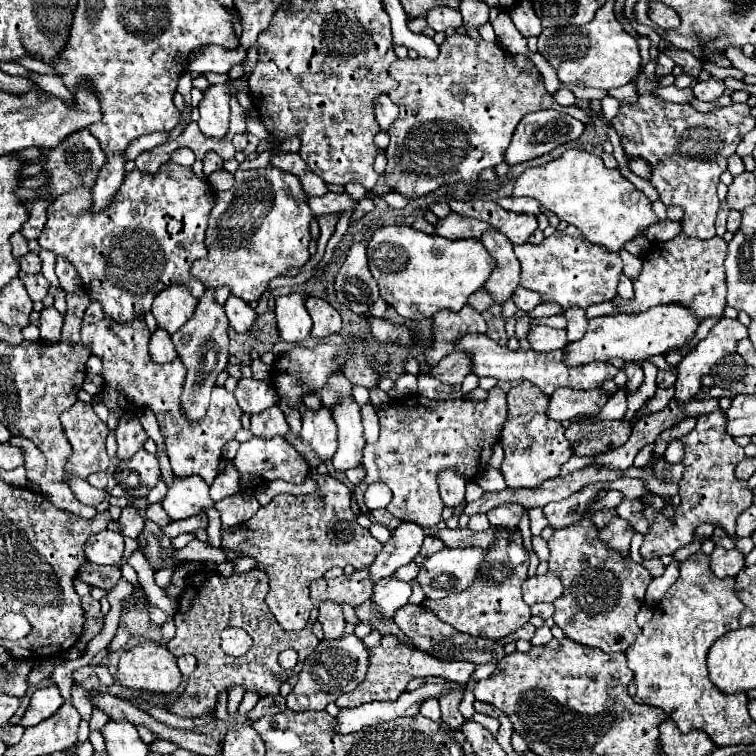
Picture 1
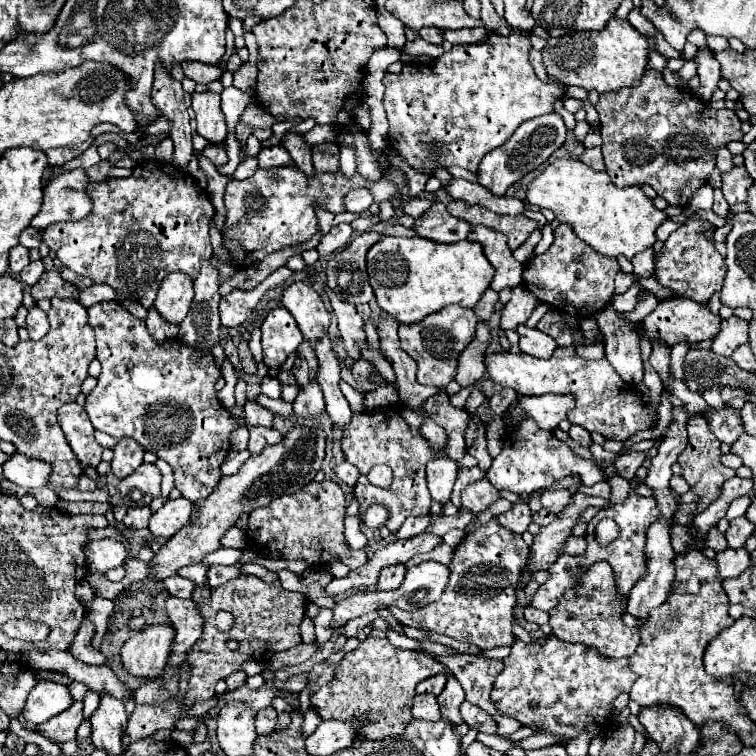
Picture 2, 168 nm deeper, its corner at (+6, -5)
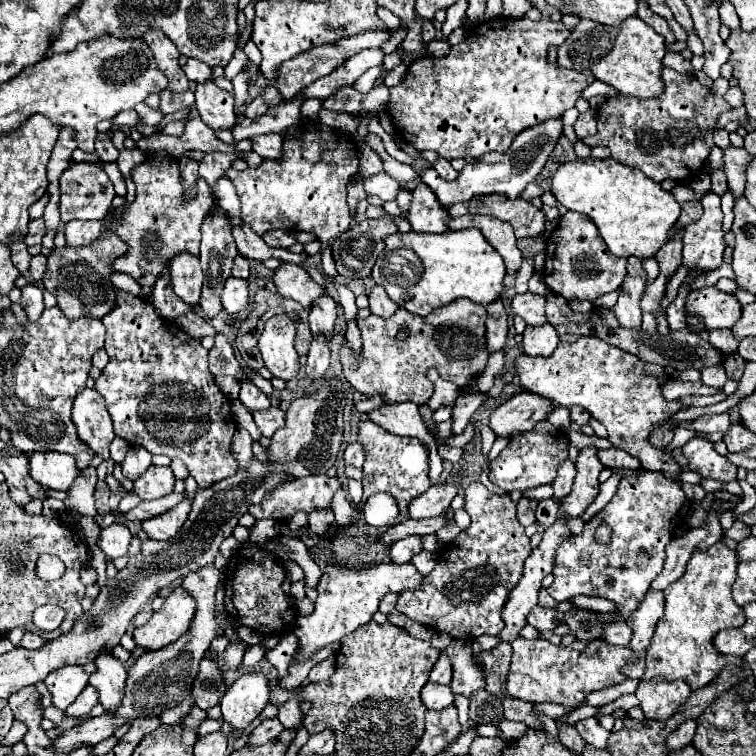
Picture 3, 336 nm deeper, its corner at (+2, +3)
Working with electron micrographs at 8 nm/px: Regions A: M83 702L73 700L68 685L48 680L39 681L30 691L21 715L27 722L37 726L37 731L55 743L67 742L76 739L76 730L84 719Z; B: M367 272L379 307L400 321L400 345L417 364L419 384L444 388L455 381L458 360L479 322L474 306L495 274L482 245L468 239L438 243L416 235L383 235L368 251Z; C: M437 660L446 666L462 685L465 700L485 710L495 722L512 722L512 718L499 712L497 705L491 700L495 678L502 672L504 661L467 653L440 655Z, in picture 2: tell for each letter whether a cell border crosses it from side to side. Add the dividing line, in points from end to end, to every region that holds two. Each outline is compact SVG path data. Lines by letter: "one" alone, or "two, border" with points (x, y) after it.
A: two, border (75, 701), (56, 715), (37, 727)
B: two, border (473, 309), (460, 303), (448, 304), (414, 323), (400, 324)
C: one

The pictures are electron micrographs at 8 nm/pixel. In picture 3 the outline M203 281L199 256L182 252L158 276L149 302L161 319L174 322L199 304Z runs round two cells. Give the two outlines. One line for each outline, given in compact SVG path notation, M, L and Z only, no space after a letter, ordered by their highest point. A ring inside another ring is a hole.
M182 252L169 262L168 267L174 294L189 306L198 305L204 281L199 256Z
M169 267L163 269L162 274L158 276L156 284L151 287L152 293L149 295L149 302L152 303L154 310L161 319L175 321L183 314L193 310L192 306L185 304L179 296L174 294L170 284Z

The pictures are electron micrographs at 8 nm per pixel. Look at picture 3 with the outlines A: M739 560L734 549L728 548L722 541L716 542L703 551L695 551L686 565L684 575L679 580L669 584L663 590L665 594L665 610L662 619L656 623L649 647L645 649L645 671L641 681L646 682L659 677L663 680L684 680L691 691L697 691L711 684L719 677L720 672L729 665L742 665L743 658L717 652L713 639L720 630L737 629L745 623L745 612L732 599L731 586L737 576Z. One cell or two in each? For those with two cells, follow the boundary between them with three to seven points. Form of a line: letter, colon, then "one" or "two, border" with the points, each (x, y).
A: one

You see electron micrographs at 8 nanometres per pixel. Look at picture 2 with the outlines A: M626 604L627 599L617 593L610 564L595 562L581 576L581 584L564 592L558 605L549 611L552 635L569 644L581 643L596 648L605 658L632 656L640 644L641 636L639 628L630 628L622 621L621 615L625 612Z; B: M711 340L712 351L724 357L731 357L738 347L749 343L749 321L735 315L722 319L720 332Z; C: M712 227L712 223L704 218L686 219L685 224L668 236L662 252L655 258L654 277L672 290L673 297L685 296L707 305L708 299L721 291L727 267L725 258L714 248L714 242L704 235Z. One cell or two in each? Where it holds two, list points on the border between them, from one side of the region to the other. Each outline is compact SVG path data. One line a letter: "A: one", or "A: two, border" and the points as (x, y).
A: one
B: one
C: one

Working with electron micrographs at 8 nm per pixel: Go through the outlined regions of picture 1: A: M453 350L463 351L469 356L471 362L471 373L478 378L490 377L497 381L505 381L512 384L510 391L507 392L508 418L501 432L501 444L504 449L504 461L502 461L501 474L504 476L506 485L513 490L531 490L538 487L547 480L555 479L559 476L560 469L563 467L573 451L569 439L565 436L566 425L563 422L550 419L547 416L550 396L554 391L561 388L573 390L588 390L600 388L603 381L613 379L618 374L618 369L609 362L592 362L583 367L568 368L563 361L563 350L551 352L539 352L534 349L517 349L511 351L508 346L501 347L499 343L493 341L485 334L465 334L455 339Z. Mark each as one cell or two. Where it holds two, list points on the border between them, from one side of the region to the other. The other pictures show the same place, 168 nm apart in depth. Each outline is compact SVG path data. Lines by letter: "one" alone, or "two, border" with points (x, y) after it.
A: two, border (511, 383), (526, 379), (549, 396)

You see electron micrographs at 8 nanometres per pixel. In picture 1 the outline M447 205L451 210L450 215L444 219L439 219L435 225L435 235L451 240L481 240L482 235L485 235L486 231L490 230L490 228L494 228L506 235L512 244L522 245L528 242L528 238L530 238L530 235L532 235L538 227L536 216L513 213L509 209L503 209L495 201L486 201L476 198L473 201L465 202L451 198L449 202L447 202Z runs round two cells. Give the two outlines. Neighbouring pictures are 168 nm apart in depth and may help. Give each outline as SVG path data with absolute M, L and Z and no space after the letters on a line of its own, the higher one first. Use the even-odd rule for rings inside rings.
M451 198L447 205L457 215L489 223L491 228L506 235L512 244L522 245L528 242L528 238L538 227L536 216L513 213L509 209L503 209L495 201L476 198L465 202Z
M450 212L448 217L439 219L435 225L435 235L451 240L481 240L482 235L485 235L486 231L490 230L490 228L489 223Z

